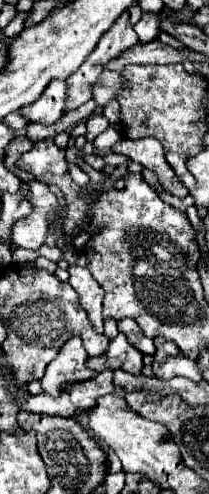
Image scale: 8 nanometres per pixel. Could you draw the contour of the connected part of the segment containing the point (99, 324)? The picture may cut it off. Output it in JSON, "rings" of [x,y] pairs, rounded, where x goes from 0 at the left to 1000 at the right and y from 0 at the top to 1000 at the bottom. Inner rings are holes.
{"rings":[[[330,540],[330,577],[378,593],[378,613],[416,630],[435,658],[464,674],[493,674],[493,642],[483,642],[483,609],[493,585],[445,565],[416,540]]]}

